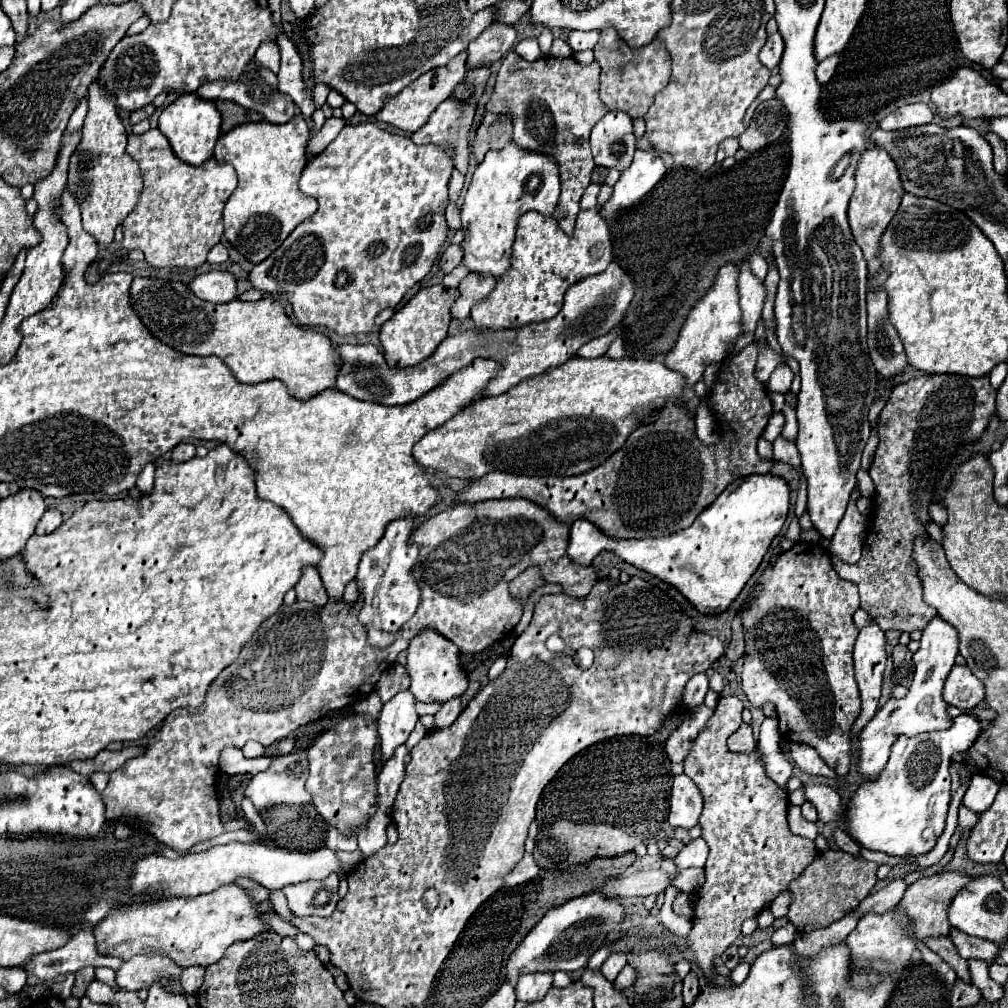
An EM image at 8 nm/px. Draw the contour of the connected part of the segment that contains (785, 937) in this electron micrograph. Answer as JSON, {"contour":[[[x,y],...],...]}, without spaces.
{"contour":[[[788,922],[786,926],[778,928],[776,932],[772,934],[772,944],[774,946],[784,946],[784,944],[792,944],[796,938],[796,928]]]}

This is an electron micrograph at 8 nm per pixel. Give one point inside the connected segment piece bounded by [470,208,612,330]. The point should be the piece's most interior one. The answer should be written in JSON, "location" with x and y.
{"location":[545,262]}

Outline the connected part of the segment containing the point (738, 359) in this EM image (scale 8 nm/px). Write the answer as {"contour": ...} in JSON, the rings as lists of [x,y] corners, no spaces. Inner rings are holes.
{"contour":[[[748,344],[738,356],[728,358],[722,362],[718,380],[710,392],[710,410],[718,422],[728,424],[736,432],[736,440],[732,444],[720,440],[716,446],[704,446],[696,438],[694,432],[694,412],[700,402],[700,398],[694,394],[692,388],[684,392],[684,402],[690,408],[690,412],[682,412],[676,404],[668,404],[666,410],[658,414],[658,420],[652,424],[638,426],[626,440],[626,444],[606,460],[606,464],[600,464],[594,468],[594,472],[586,472],[586,476],[518,476],[510,472],[488,472],[480,480],[472,482],[464,492],[460,492],[460,502],[480,502],[480,500],[492,500],[492,498],[526,498],[534,504],[540,504],[544,510],[548,510],[560,524],[572,526],[576,520],[584,518],[596,524],[602,532],[614,536],[614,538],[656,538],[656,536],[668,536],[678,530],[684,530],[692,526],[696,516],[712,502],[716,496],[736,478],[750,476],[750,474],[768,474],[770,472],[770,460],[764,460],[756,452],[756,442],[762,434],[762,430],[768,424],[768,418],[772,414],[770,398],[766,396],[766,390],[758,380],[754,378],[754,360],[756,360],[756,348],[754,344]]]}

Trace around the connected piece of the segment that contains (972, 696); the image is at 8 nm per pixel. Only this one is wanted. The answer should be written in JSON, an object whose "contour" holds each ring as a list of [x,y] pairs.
{"contour":[[[954,666],[944,682],[942,696],[956,708],[972,710],[978,702],[984,700],[984,684],[970,672],[970,668]]]}

